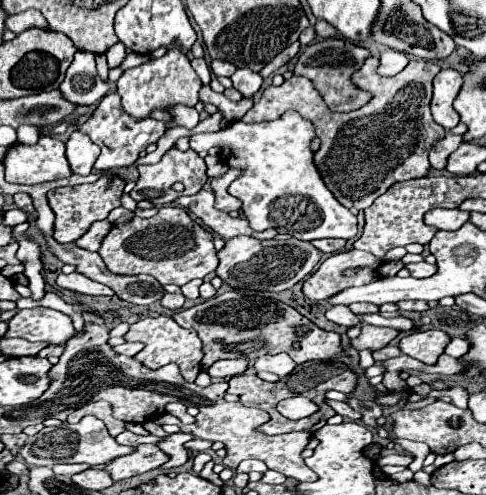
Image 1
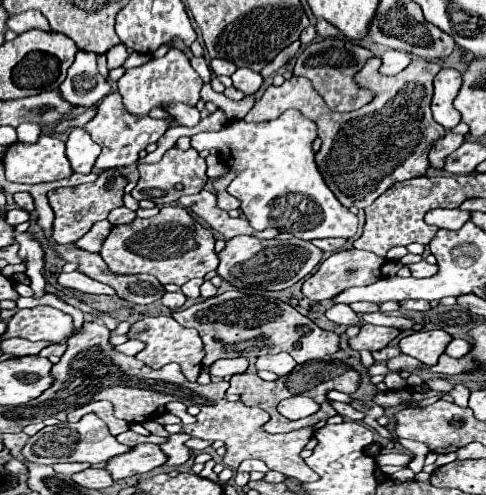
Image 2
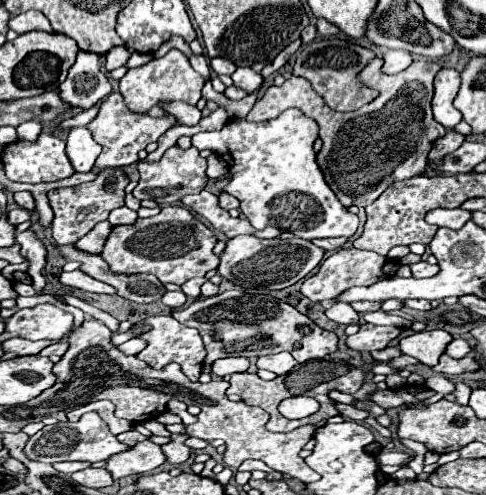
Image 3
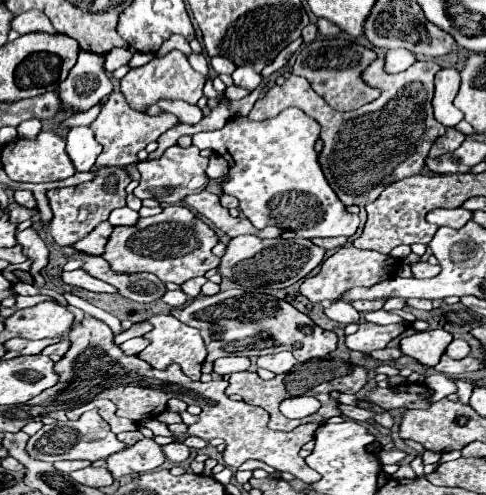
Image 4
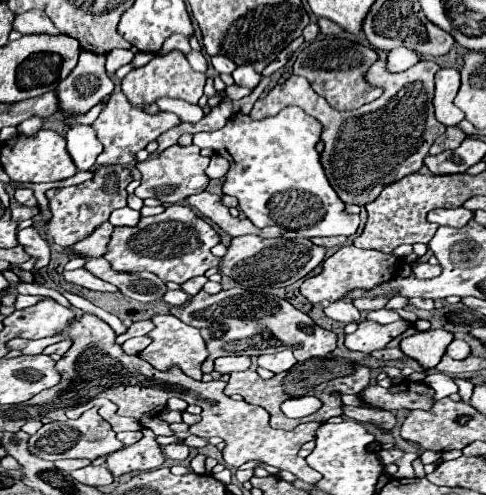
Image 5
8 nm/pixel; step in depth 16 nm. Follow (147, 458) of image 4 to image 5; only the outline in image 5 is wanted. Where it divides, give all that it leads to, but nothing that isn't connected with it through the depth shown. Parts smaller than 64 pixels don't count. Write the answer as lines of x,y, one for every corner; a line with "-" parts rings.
136,442
130,448
124,448
112,456
106,458
106,468
112,472
114,478
120,478
124,474
136,474
136,472
148,472
154,468
160,468
164,464
160,446
156,442

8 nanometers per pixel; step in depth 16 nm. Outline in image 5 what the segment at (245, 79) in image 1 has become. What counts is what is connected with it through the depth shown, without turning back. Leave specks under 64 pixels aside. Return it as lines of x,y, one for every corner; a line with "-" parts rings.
238,66
232,72
232,78
234,78
234,84
244,86
244,88
250,88
250,90
254,90
260,84
260,80
262,80
262,76
256,74
254,68
248,68
248,66

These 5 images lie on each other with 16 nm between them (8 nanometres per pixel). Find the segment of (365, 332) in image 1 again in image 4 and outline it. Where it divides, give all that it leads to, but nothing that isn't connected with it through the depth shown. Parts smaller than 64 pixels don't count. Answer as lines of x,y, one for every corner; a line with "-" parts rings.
360,322
360,328
356,334
346,336
346,346
350,350
358,352
374,352
388,346
390,340
400,336
406,330
402,324
390,324
390,326
376,326
370,322

